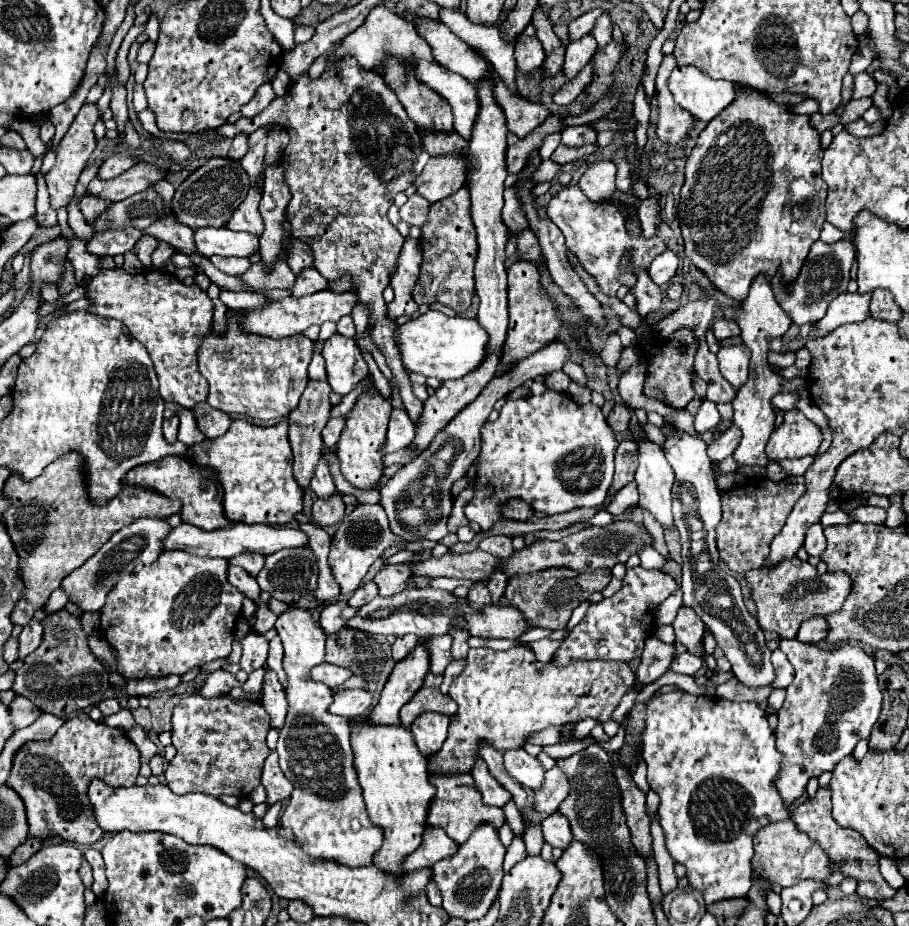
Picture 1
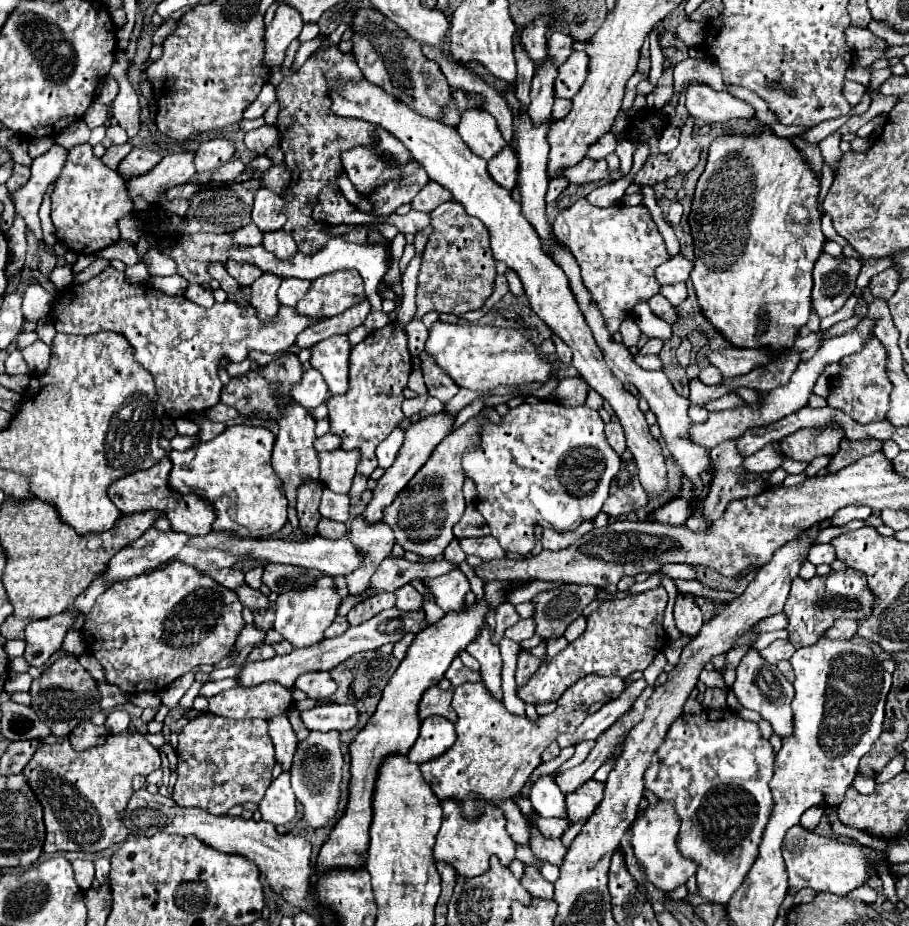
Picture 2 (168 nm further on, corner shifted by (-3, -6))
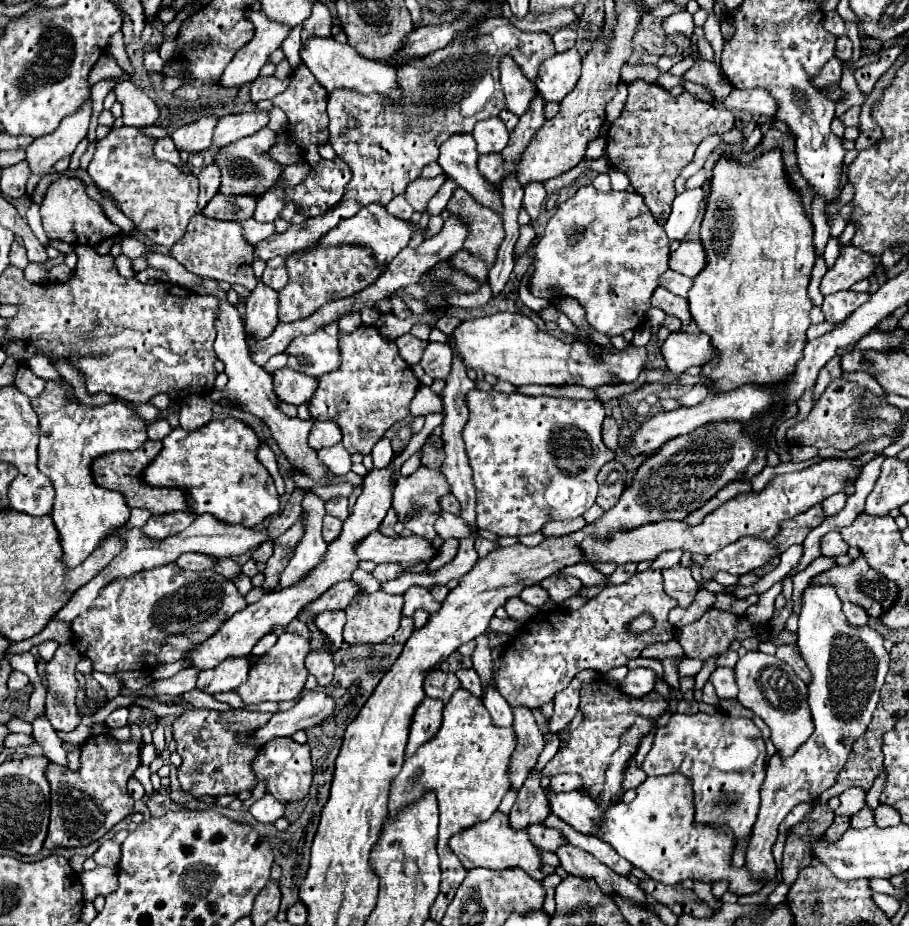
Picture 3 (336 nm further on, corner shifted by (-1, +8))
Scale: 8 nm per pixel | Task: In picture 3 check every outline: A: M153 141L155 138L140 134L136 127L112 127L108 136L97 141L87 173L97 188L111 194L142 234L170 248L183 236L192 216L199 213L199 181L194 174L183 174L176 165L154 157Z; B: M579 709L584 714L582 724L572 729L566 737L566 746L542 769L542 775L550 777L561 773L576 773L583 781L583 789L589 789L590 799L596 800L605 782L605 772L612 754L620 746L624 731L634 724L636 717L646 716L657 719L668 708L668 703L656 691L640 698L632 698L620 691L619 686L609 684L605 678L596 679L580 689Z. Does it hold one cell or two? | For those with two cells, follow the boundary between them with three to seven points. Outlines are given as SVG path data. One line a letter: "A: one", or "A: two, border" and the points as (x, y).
A: one
B: one

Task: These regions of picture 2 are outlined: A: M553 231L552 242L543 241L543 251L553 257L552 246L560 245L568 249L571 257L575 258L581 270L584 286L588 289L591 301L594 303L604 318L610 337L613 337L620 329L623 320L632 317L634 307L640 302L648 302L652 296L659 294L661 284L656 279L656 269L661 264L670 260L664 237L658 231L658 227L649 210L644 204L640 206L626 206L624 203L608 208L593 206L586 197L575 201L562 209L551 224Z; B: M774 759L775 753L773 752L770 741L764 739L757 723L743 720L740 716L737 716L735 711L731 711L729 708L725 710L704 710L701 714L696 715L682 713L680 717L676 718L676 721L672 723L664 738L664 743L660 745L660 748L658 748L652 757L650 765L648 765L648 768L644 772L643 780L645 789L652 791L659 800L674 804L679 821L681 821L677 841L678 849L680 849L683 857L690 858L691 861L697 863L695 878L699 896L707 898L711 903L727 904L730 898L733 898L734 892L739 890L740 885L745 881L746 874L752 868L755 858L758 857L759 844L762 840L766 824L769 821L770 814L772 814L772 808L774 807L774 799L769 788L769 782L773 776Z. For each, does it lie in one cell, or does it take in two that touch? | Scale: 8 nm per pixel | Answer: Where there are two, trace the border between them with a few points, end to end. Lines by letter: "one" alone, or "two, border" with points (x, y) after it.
A: one
B: one

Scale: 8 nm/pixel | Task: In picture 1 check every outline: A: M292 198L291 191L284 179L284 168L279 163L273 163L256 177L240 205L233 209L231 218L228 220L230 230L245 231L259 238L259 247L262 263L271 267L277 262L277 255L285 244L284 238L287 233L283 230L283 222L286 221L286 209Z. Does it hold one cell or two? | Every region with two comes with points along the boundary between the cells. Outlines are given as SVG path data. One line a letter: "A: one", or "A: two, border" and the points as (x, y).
A: two, border (263, 172), (261, 196), (258, 205), (263, 228), (258, 237)

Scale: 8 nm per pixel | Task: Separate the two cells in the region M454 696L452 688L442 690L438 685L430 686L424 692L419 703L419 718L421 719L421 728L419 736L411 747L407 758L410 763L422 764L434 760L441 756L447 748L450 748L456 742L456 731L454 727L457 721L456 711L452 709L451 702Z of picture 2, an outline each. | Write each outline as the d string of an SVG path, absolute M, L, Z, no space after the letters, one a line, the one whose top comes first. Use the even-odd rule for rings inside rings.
M438 685L430 686L420 700L419 718L424 720L427 716L438 715L455 723L457 721L457 714L451 706L453 696L454 691L452 688L442 690Z
M427 716L421 720L419 736L407 758L410 763L422 764L441 756L456 742L454 723L442 716Z

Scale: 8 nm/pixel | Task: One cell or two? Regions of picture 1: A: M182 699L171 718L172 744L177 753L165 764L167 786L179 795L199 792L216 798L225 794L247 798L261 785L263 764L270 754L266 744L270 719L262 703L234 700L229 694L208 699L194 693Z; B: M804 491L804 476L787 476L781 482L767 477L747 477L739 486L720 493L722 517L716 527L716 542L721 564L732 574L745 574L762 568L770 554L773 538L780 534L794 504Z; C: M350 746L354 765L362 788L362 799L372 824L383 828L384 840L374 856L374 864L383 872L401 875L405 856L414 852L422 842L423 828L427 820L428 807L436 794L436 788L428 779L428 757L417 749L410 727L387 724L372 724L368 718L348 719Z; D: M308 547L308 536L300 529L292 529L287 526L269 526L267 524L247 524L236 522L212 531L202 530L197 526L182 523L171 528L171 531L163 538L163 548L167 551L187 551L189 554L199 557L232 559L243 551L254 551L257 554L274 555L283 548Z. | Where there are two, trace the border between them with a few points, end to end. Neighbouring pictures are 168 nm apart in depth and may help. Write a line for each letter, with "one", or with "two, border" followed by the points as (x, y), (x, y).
A: one
B: one
C: one
D: one

